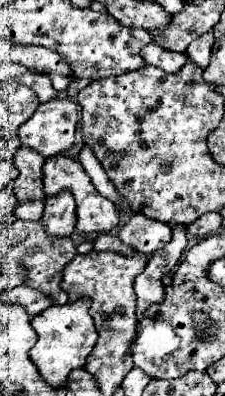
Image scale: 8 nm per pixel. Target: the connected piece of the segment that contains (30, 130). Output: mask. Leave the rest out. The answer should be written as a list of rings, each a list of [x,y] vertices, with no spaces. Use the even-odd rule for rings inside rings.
[[[50,99],[40,103],[32,119],[20,127],[22,145],[52,157],[74,145],[78,123],[76,103],[70,99]]]

